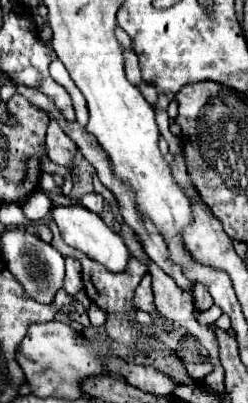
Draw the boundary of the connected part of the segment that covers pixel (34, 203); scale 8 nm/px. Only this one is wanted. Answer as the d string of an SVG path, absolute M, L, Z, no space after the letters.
M35 191L35 193L29 197L29 201L25 201L23 213L27 215L27 219L39 223L39 221L43 221L43 219L49 215L51 207L53 207L51 197L49 197L45 191Z

